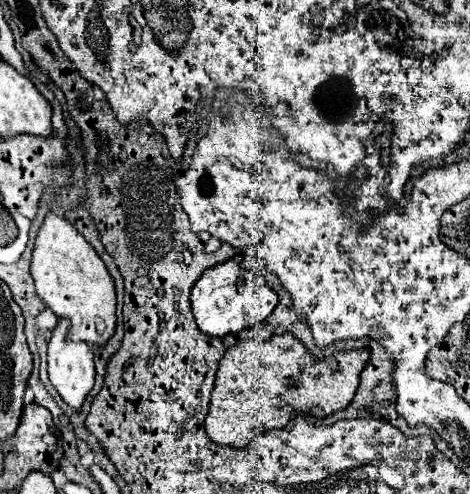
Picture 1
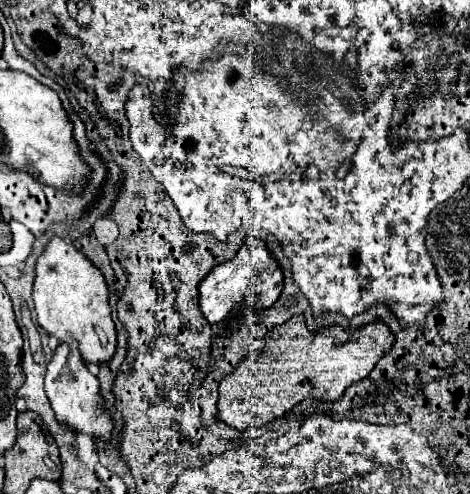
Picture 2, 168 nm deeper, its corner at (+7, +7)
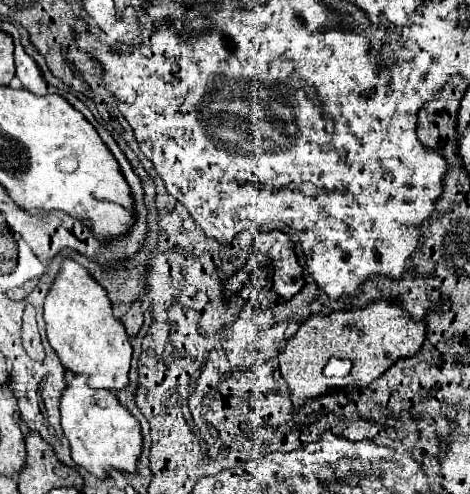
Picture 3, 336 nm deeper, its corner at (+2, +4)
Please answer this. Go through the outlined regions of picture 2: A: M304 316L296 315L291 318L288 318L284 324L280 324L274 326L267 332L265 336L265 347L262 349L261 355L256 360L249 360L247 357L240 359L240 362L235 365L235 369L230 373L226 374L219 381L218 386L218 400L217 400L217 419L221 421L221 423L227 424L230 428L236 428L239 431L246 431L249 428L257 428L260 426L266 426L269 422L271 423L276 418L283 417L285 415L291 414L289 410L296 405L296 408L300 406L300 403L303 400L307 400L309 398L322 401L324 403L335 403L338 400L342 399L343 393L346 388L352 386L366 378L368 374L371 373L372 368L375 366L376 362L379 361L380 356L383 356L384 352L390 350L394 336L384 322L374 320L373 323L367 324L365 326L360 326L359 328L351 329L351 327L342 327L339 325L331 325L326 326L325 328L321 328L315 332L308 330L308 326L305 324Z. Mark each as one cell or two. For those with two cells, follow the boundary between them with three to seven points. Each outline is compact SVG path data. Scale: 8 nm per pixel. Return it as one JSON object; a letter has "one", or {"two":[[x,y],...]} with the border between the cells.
{"A":"one"}

